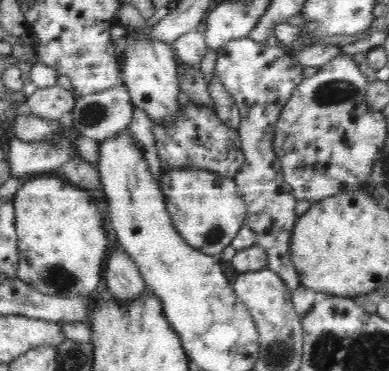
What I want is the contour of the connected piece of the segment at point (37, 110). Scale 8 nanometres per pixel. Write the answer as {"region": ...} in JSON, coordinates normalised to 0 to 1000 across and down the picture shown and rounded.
{"region":[[[157,232],[98,237],[77,261],[67,264],[77,305],[121,323],[165,323],[185,299],[193,261],[188,248]]]}

